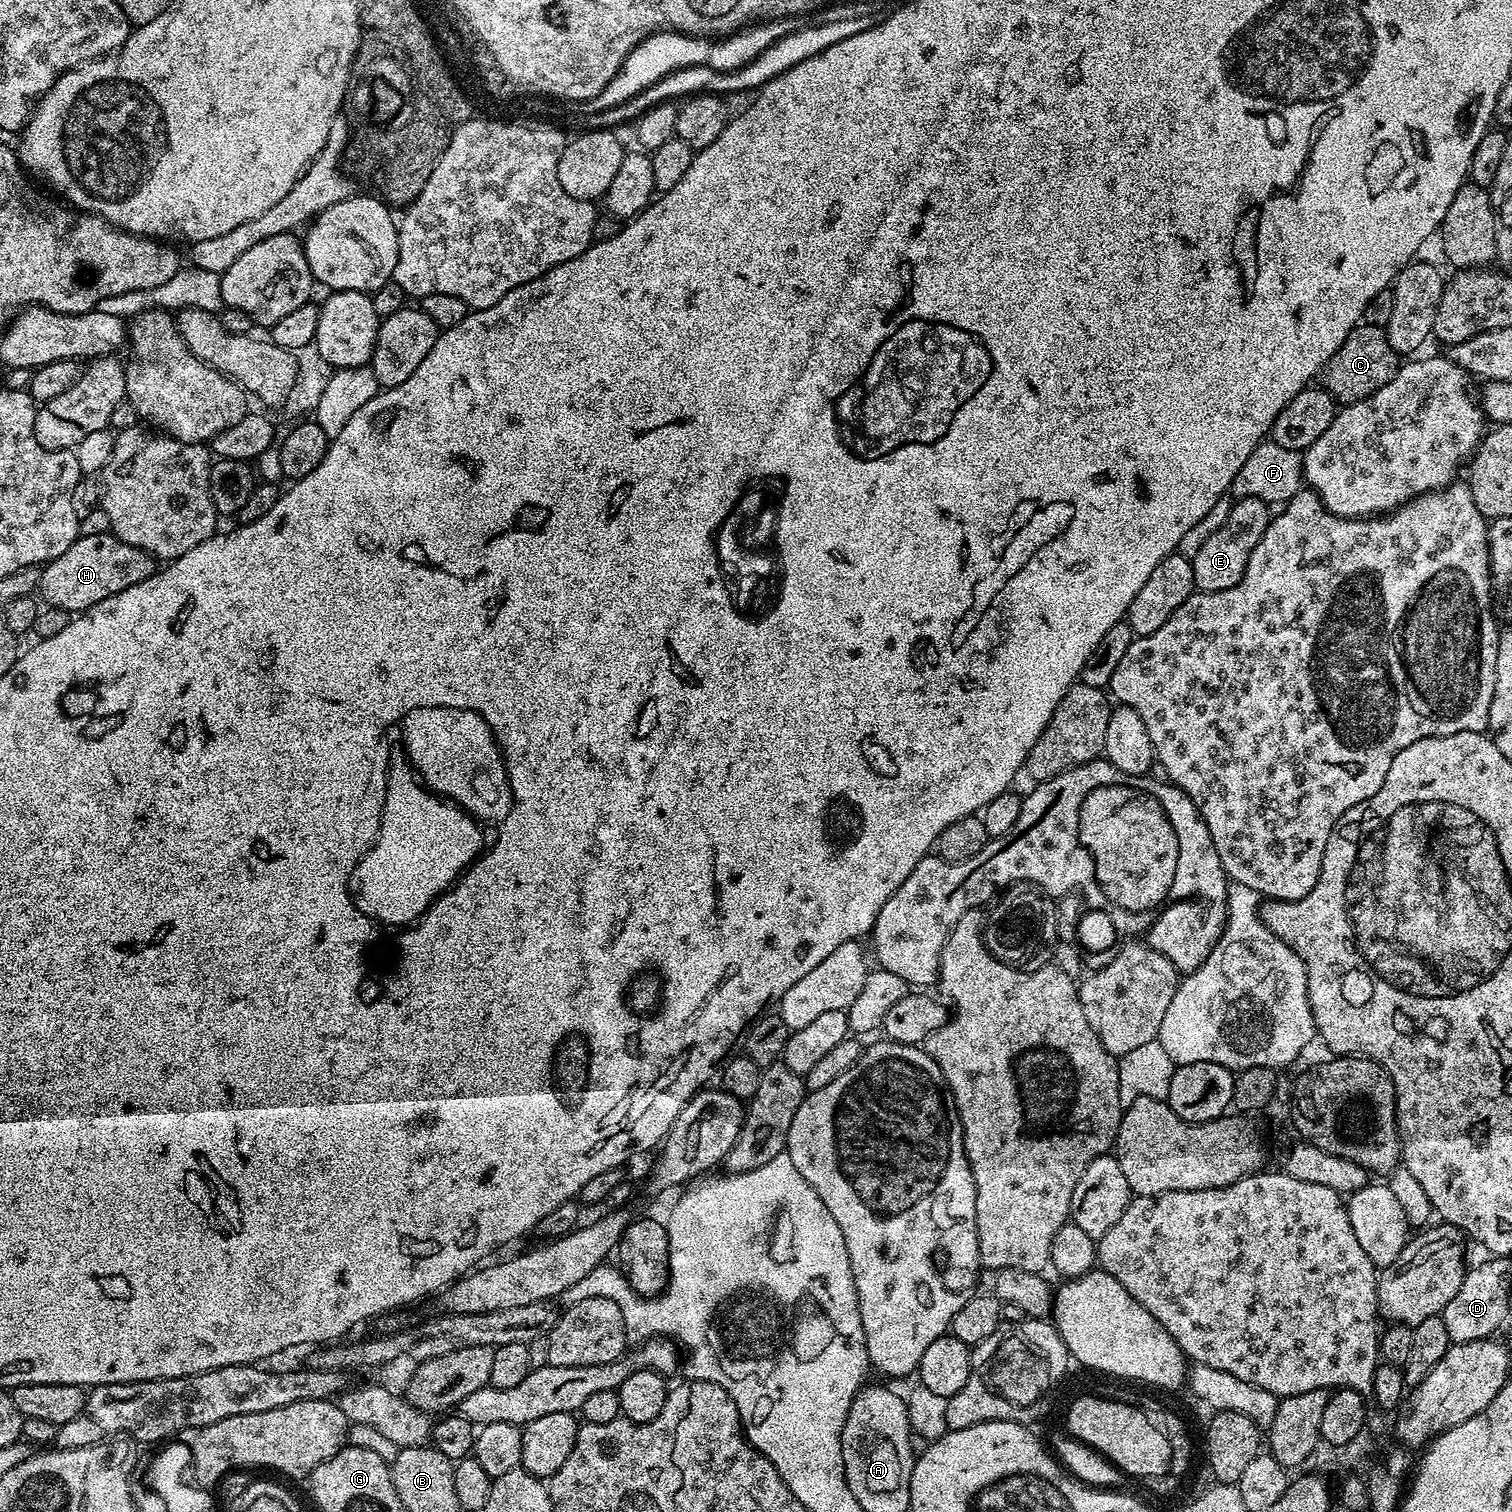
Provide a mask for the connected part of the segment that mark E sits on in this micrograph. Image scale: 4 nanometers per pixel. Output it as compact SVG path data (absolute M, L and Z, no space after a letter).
M1242 497L1233 503L1226 522L1206 538L1191 559L1197 592L1217 592L1238 586L1242 574L1246 574L1250 554L1254 554L1254 546L1258 546L1258 542L1262 542L1262 534L1266 534L1270 519L1268 510L1270 504L1258 497Z

